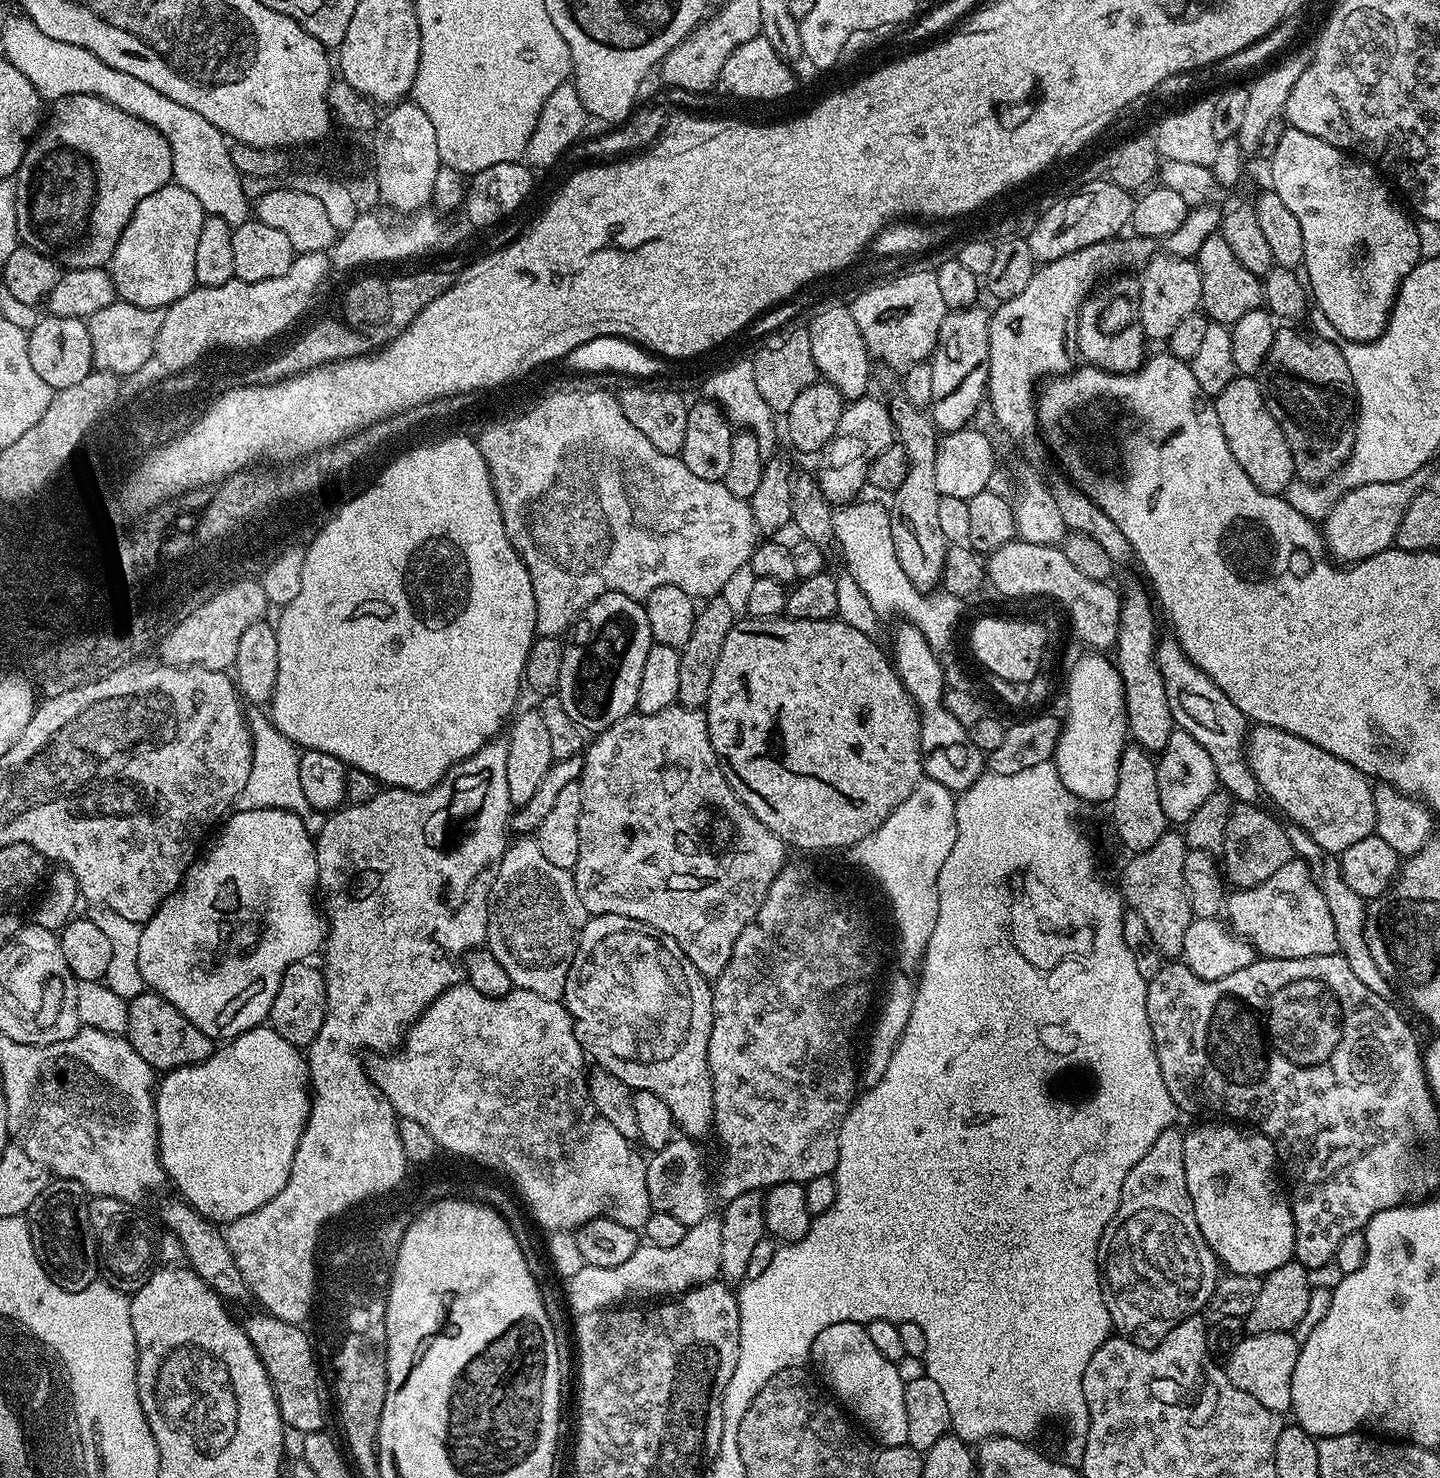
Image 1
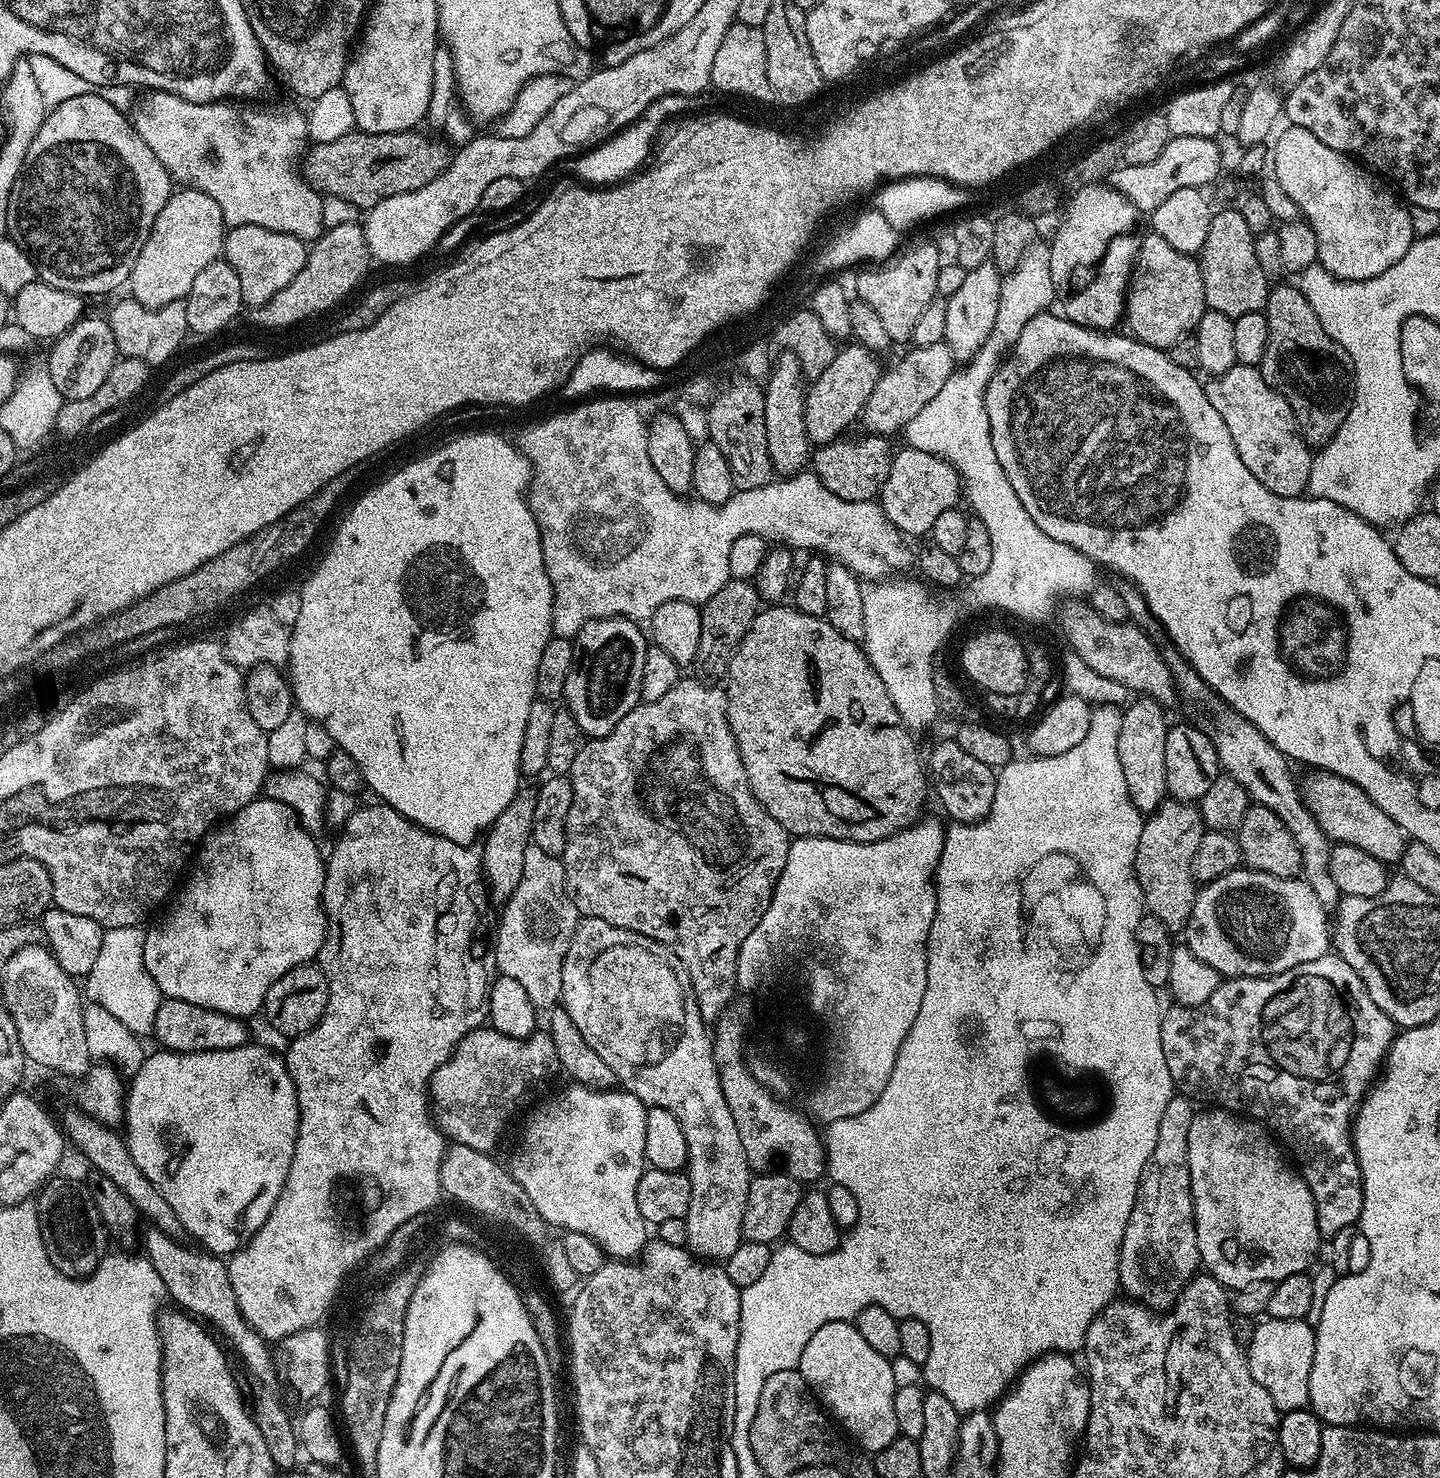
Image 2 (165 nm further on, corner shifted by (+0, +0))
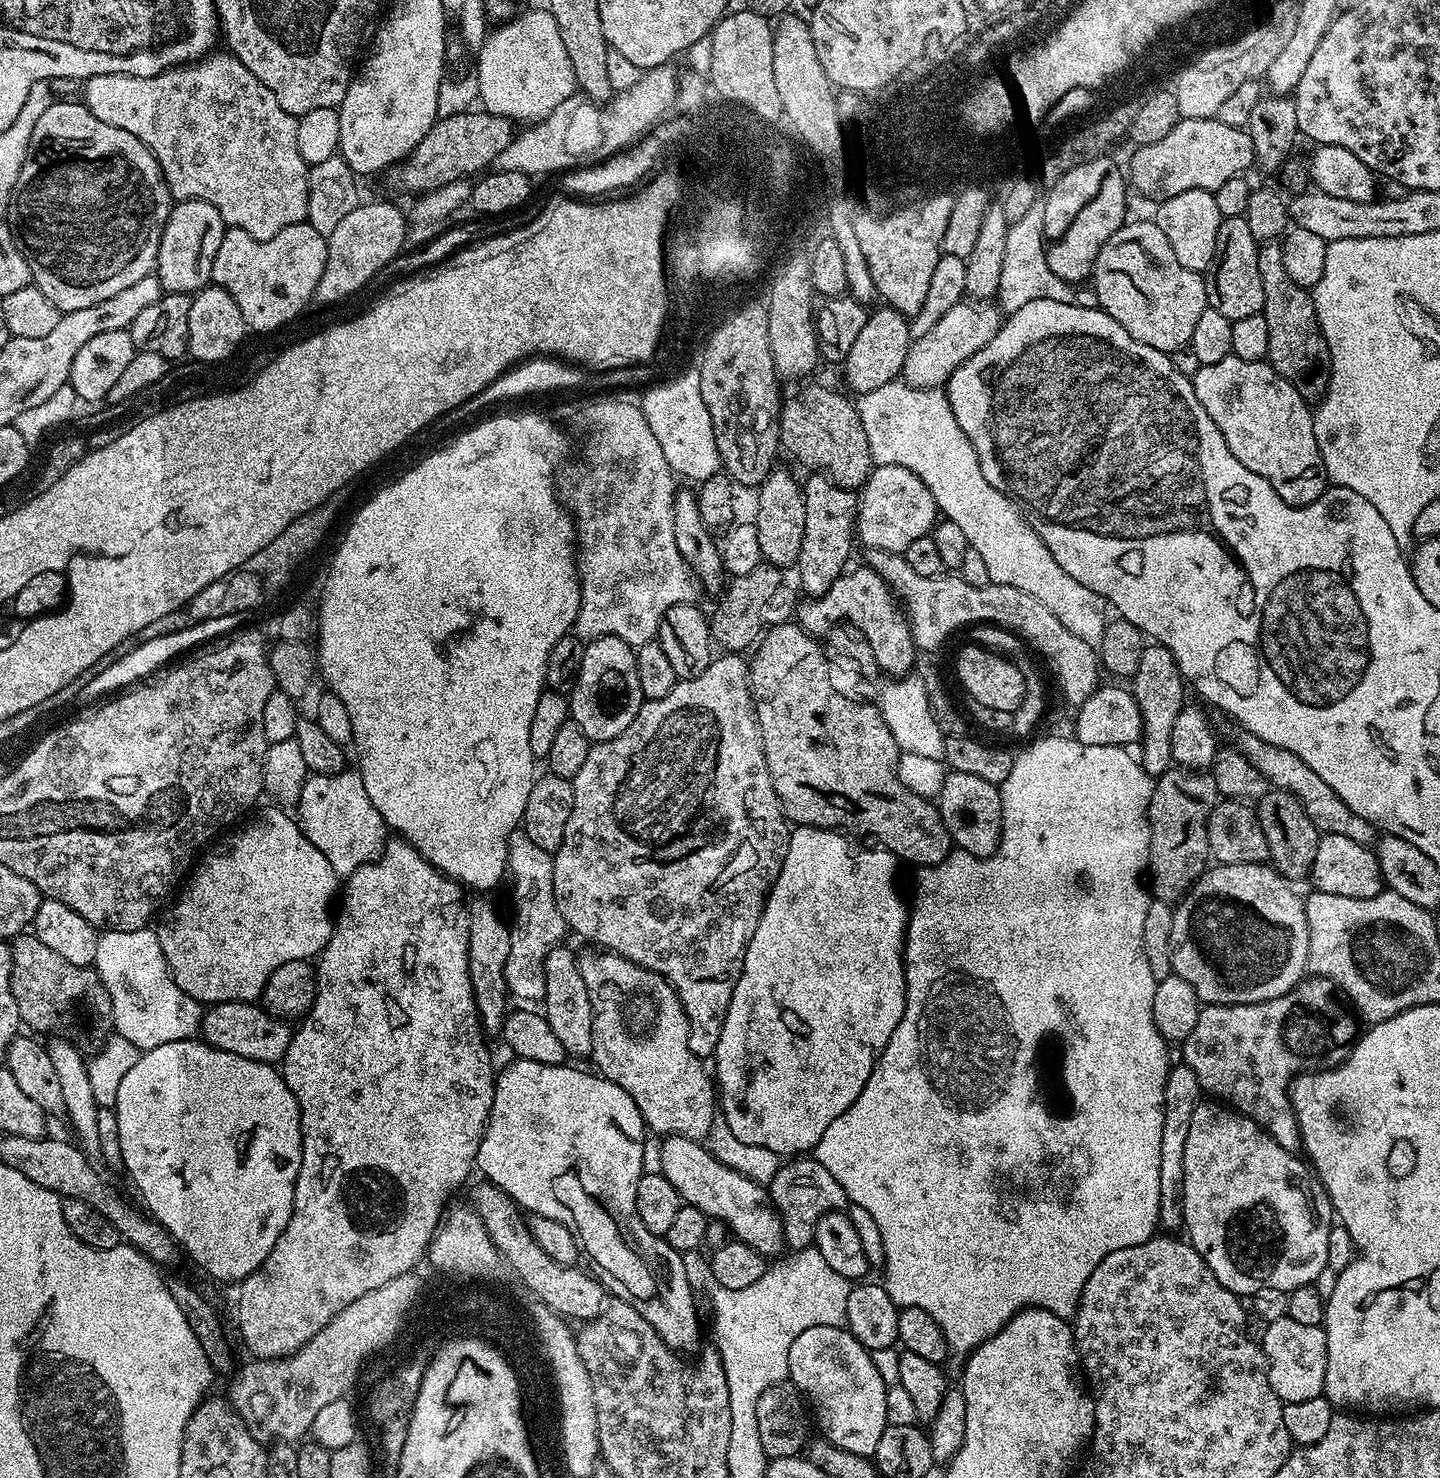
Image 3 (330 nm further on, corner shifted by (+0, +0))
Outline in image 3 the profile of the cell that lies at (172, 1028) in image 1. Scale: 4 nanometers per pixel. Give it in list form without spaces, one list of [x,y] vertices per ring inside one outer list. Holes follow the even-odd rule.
[[[231,1000],[213,1004],[205,1011],[204,1019],[200,1021],[200,1032],[203,1043],[209,1044],[212,1048],[276,1066],[283,1061],[290,1046],[293,1029],[285,1021],[265,1012],[259,1003]]]

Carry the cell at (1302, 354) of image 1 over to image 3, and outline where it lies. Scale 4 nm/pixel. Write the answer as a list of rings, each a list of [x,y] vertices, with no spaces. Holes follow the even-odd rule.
[[[1261,244],[1258,250],[1258,274],[1262,274],[1262,294],[1264,295],[1263,316],[1270,333],[1270,350],[1266,360],[1272,368],[1302,394],[1309,402],[1316,402],[1324,395],[1332,373],[1332,355],[1326,346],[1324,330],[1318,322],[1316,301],[1309,289],[1298,286],[1298,282],[1286,274],[1282,263],[1280,244]]]

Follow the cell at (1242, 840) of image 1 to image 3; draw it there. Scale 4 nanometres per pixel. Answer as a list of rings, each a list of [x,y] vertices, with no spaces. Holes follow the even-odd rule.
[[[1272,788],[1261,800],[1255,801],[1254,807],[1258,822],[1262,826],[1262,834],[1266,834],[1271,867],[1289,882],[1307,881],[1312,874],[1314,853],[1318,850],[1322,833],[1316,829],[1314,822],[1310,822],[1302,802],[1286,790]]]

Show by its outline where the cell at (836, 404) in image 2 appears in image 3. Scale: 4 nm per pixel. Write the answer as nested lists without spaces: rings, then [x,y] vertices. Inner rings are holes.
[[[880,306],[877,312],[869,315],[866,326],[862,326],[858,339],[854,341],[854,346],[850,346],[850,354],[842,365],[844,380],[853,388],[853,393],[878,390],[878,386],[886,386],[903,373],[908,347],[914,339],[914,332],[908,329],[908,324],[909,317],[887,306]]]

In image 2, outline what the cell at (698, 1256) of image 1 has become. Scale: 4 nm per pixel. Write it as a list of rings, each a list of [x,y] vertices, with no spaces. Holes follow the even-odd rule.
[[[584,918],[576,925],[576,933],[572,935],[570,946],[566,950],[566,958],[562,966],[562,990],[560,991],[562,1007],[568,1011],[570,1018],[574,1018],[574,1026],[582,1030],[582,1038],[594,1046],[594,1051],[605,1060],[606,1066],[614,1070],[616,1084],[630,1094],[634,1094],[648,1108],[661,1108],[670,1110],[674,1118],[682,1126],[682,1134],[686,1134],[686,1146],[688,1147],[688,1163],[686,1175],[690,1186],[690,1202],[688,1203],[688,1214],[684,1217],[686,1222],[687,1249],[693,1256],[705,1262],[723,1262],[738,1250],[742,1242],[744,1231],[742,1230],[742,1214],[746,1214],[746,1194],[750,1194],[750,1182],[754,1175],[754,1169],[748,1163],[746,1150],[742,1146],[742,1138],[738,1138],[738,1126],[734,1126],[734,1114],[730,1114],[730,1106],[722,1094],[722,1082],[718,1078],[718,1070],[712,1053],[712,1036],[710,1028],[702,1018],[698,1010],[698,1002],[694,998],[692,983],[688,977],[686,966],[682,966],[678,954],[674,954],[662,942],[654,942],[654,938],[646,938],[637,932],[622,930],[610,926],[608,922],[602,922],[602,918]]]

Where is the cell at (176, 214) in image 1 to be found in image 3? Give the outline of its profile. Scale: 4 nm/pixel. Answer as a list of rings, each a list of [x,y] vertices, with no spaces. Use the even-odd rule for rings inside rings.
[[[182,200],[173,203],[172,213],[168,216],[162,230],[158,246],[158,258],[154,275],[160,280],[160,287],[165,293],[182,292],[195,294],[212,279],[214,254],[222,246],[226,225],[222,214],[210,202],[205,200]]]

